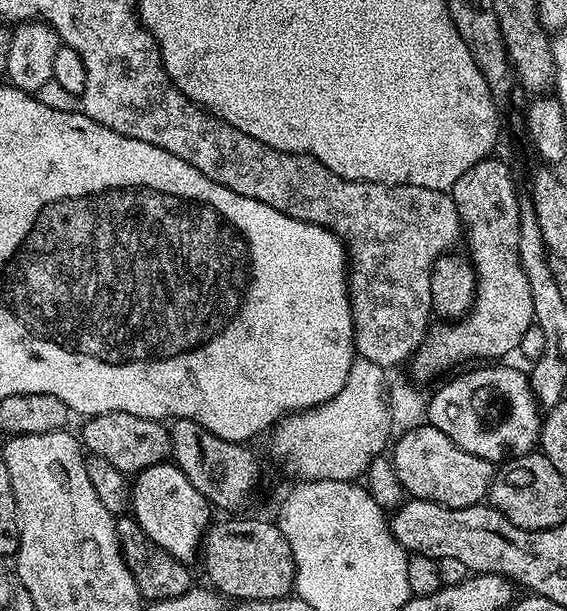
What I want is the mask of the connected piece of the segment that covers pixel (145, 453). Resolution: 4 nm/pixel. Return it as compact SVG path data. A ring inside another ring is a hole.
M124 411L107 412L87 419L80 440L91 454L106 458L126 474L135 474L152 465L163 463L172 448L172 438L168 427L161 421L138 418Z

